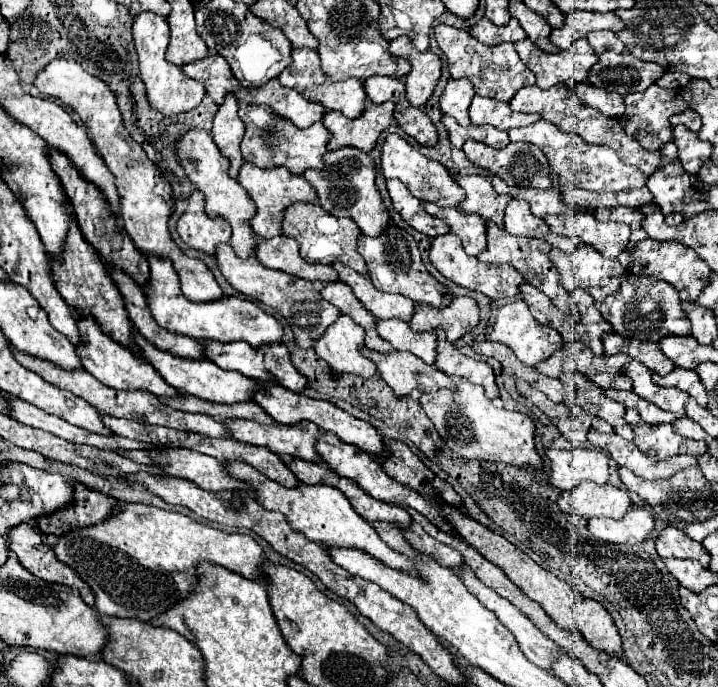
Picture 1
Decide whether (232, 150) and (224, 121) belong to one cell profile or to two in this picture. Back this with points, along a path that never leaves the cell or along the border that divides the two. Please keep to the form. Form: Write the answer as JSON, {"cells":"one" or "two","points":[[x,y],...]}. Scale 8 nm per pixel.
{"cells":"one","points":[[231,136]]}

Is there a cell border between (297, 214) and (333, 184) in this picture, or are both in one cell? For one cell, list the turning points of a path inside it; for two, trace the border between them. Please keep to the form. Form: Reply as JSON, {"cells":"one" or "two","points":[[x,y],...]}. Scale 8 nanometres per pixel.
{"cells":"two","points":[[317,202],[319,202],[322,209],[331,213],[334,217],[353,219],[360,228],[361,234]]}

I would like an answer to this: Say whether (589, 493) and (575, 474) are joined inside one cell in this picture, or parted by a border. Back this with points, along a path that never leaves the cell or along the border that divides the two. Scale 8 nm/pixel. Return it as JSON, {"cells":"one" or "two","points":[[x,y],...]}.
{"cells":"two","points":[[561,492],[570,492],[571,490],[574,490],[576,487],[578,487],[578,485],[581,485],[584,481],[591,481],[598,485],[606,485]]}

